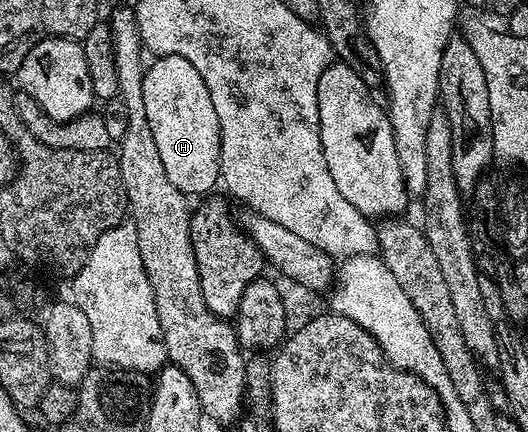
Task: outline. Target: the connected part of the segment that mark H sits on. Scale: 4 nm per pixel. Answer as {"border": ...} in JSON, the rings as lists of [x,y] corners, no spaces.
{"border":[[[180,55],[157,57],[152,63],[144,72],[142,94],[167,178],[190,198],[207,195],[219,183],[221,127],[205,79]]]}

